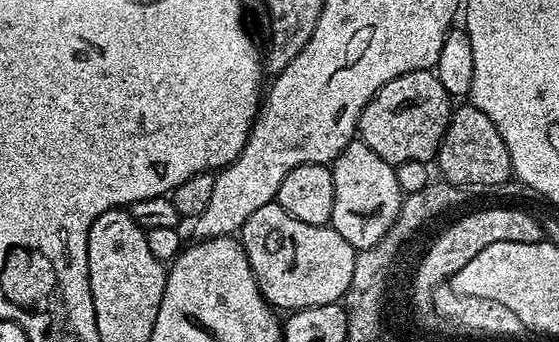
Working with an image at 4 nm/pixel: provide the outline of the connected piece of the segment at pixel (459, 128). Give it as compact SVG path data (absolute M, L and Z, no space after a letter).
M471 103L463 104L451 113L451 121L443 135L439 147L437 165L444 181L454 184L456 189L463 188L495 188L508 179L512 179L509 150L505 150L505 142L501 142L501 134L497 134L497 126L481 114Z

